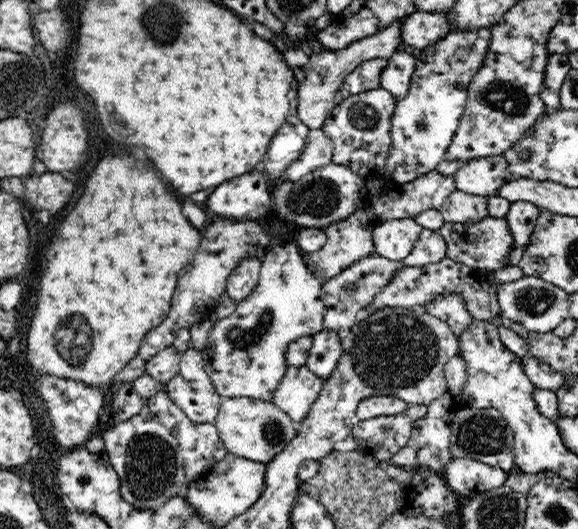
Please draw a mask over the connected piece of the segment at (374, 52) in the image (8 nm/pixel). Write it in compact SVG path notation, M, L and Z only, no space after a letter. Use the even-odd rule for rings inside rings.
M400 17L400 19L394 21L384 27L382 31L378 31L374 35L369 35L364 39L355 41L353 44L348 45L341 50L324 50L323 52L318 52L317 54L310 54L309 60L299 69L303 73L303 80L296 80L298 83L295 93L297 93L297 116L300 121L304 122L309 129L321 129L324 125L326 119L329 118L331 111L335 108L335 100L340 97L339 89L341 88L344 78L355 68L358 67L362 62L369 59L390 59L398 49L403 47L403 41L401 36L401 25L405 17Z

